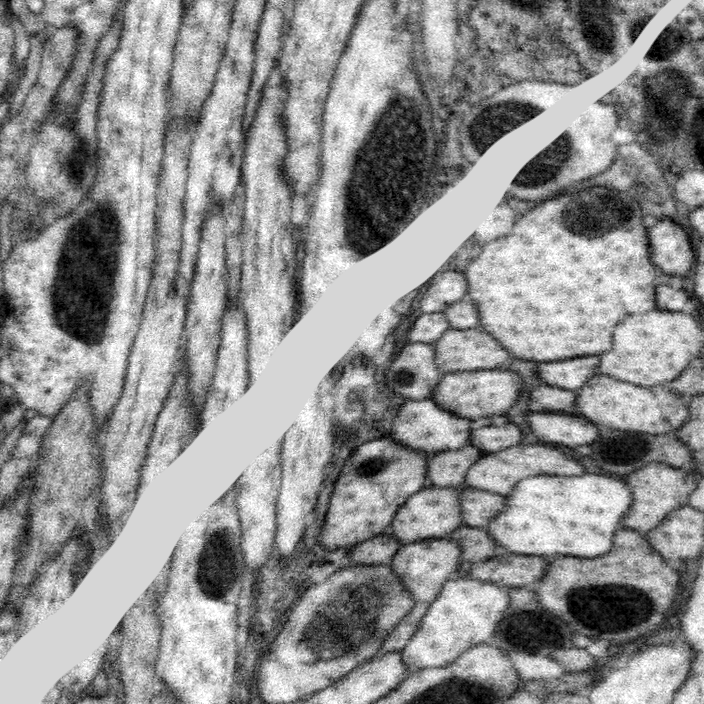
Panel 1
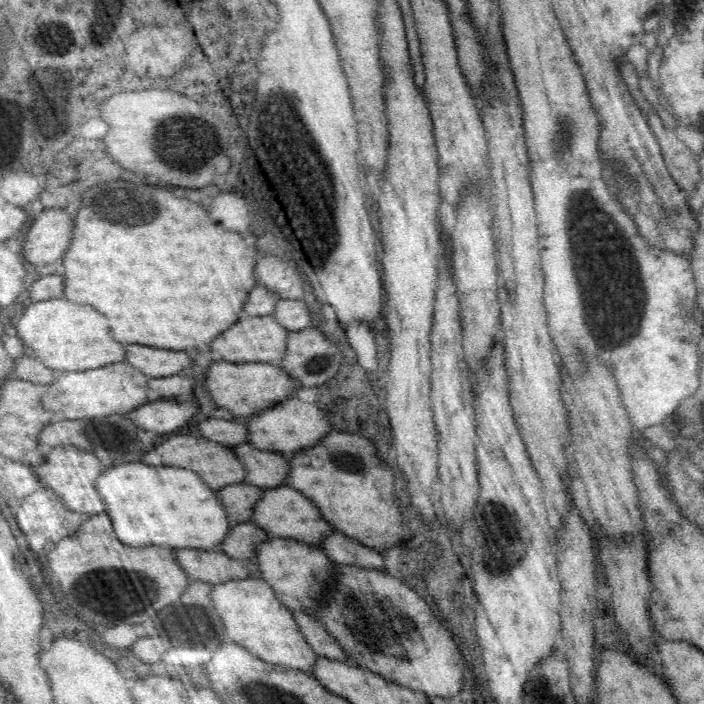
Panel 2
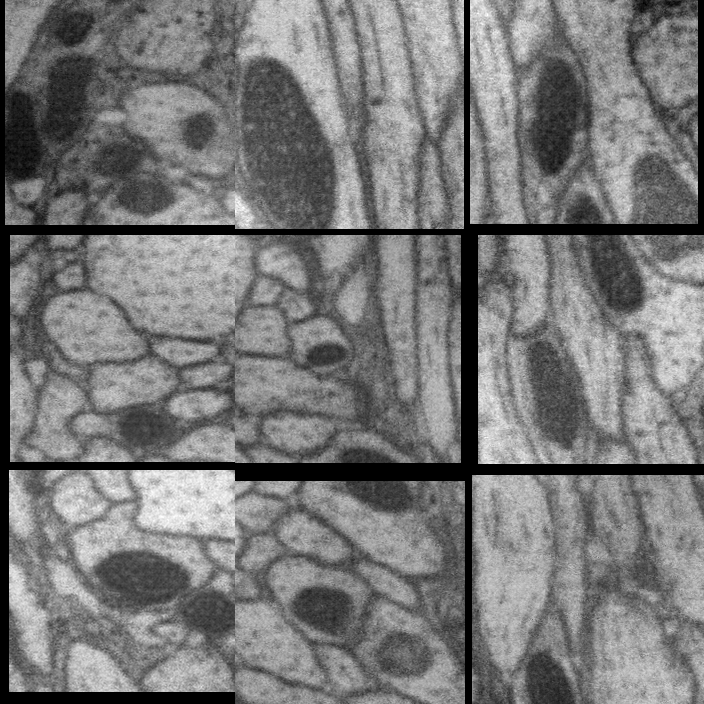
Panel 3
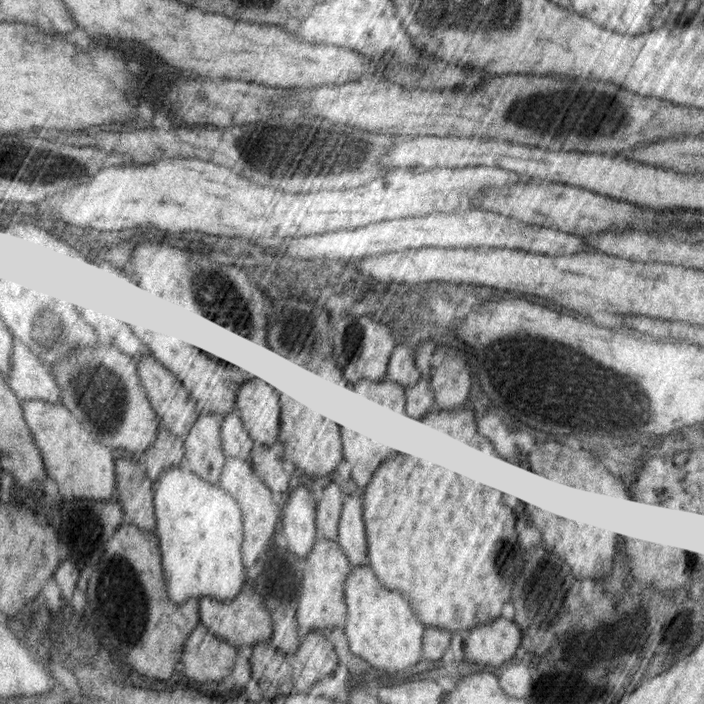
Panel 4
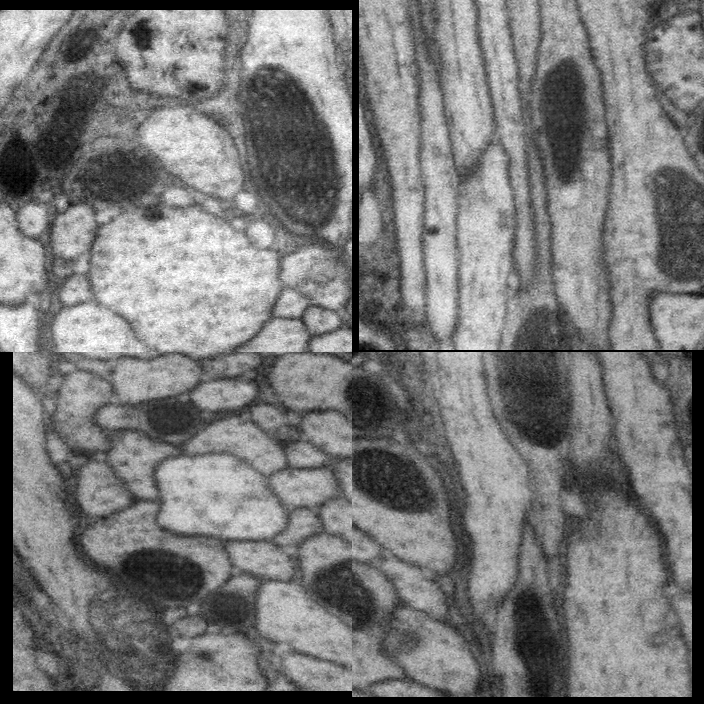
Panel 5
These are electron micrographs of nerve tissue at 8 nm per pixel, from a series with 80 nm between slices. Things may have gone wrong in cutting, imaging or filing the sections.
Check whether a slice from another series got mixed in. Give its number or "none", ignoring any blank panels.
none

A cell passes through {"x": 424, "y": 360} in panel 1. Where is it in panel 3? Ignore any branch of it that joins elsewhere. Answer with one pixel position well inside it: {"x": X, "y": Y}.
{"x": 317, "y": 343}

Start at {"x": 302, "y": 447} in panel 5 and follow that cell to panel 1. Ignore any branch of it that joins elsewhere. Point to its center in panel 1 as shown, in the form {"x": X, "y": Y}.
{"x": 447, "y": 469}

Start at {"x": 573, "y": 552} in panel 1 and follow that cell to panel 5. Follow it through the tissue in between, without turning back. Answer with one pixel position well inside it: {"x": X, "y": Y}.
{"x": 219, "y": 496}

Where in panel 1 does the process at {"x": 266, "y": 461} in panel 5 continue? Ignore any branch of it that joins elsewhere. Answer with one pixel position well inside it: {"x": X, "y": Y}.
{"x": 498, "y": 472}

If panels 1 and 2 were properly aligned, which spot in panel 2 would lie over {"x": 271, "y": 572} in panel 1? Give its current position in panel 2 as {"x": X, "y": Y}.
{"x": 445, "y": 560}

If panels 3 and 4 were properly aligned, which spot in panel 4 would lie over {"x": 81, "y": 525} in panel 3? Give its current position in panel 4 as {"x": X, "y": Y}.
{"x": 178, "y": 667}

